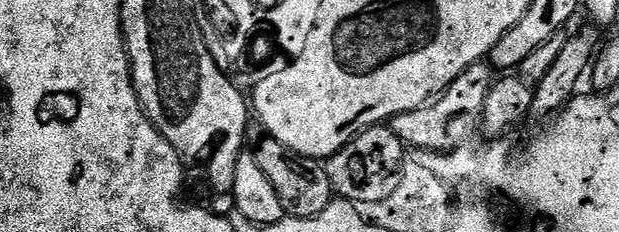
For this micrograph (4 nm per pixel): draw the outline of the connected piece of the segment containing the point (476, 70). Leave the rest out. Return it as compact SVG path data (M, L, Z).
M477 63L471 65L454 83L450 83L443 93L439 94L431 103L423 105L420 109L399 113L392 118L390 127L394 135L409 150L429 149L432 155L452 153L459 150L463 141L472 132L481 128L486 107L486 95L492 90L494 70L491 64Z

